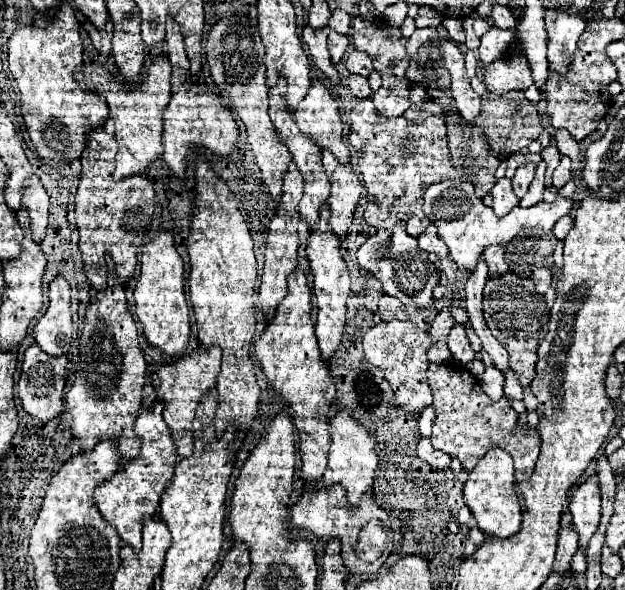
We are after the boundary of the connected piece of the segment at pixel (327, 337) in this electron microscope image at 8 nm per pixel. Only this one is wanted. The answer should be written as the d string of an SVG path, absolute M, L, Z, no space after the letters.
M324 203L320 209L320 221L310 229L310 239L306 245L306 255L310 259L310 267L314 273L314 295L316 295L316 303L318 303L316 337L318 337L324 361L340 345L342 331L344 331L344 319L346 319L346 299L350 293L348 267L340 255L340 241L338 241L338 237L334 237L332 229L328 225L328 219L330 219L330 207L328 207L328 203Z

